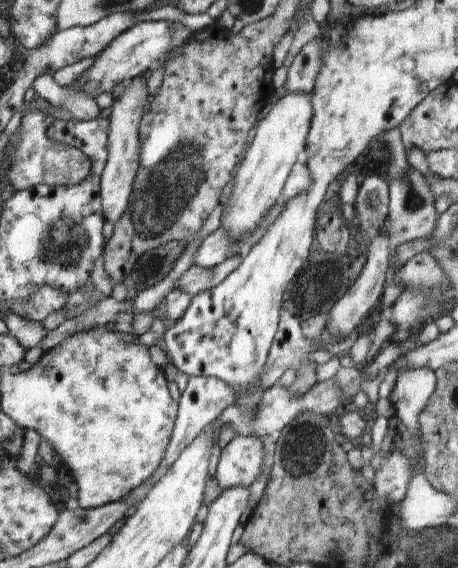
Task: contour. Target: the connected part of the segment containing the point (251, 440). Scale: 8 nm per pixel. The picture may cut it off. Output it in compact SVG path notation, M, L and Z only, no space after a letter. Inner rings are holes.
M237 435L220 456L215 479L224 489L251 486L264 468L263 442L256 435Z

